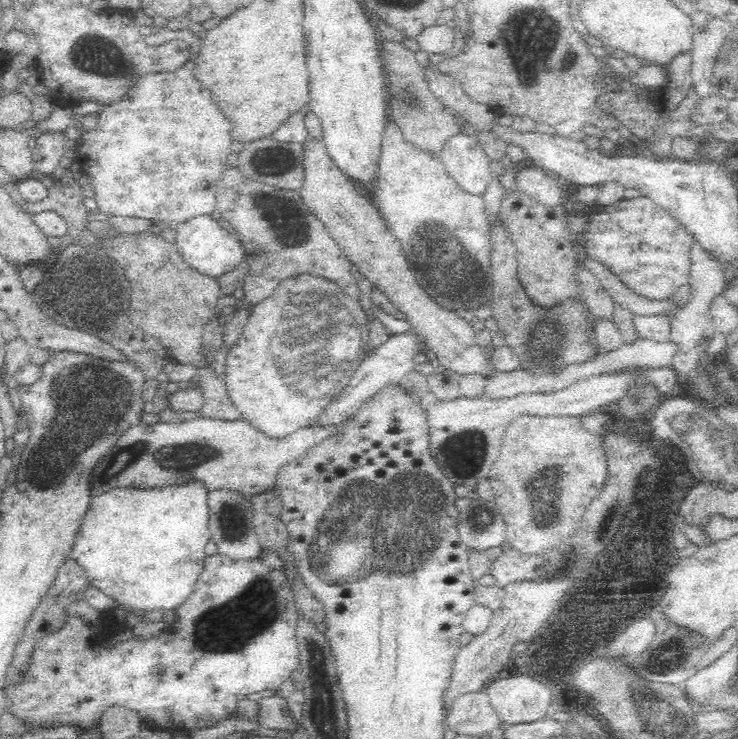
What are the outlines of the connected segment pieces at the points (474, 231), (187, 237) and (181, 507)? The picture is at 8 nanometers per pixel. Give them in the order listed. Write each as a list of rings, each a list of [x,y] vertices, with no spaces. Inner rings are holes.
[[[385,126],[373,185],[374,203],[392,236],[402,245],[405,259],[418,284],[445,309],[457,312],[461,316],[464,312],[472,314],[476,308],[492,302],[494,290],[494,281],[491,279],[491,226],[486,217],[482,198],[458,188],[454,178],[448,176],[444,164],[440,164],[438,156],[428,156],[412,144],[408,144],[400,134],[396,126]]]
[[[197,216],[188,220],[186,224],[178,226],[175,245],[184,259],[184,262],[194,271],[211,279],[232,272],[242,261],[245,260],[243,246],[236,244],[237,240],[226,238],[228,230],[222,230],[210,216]]]
[[[192,478],[148,488],[118,487],[92,497],[75,535],[72,557],[84,568],[89,584],[104,590],[115,603],[132,610],[172,610],[186,601],[205,568],[206,545],[212,541],[210,491],[205,480]]]

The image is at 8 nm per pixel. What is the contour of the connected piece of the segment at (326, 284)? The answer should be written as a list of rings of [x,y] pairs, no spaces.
[[[294,274],[282,278],[278,286],[270,293],[270,296],[266,296],[264,300],[260,300],[260,302],[256,302],[248,308],[248,318],[246,318],[246,324],[244,324],[242,338],[227,354],[224,381],[231,401],[244,412],[244,416],[256,428],[264,430],[270,436],[286,436],[286,434],[290,434],[300,427],[306,427],[306,424],[310,420],[314,420],[340,392],[338,388],[334,388],[332,394],[308,400],[308,396],[304,396],[302,392],[290,390],[290,386],[286,386],[282,382],[280,370],[274,366],[274,356],[270,354],[270,340],[276,334],[276,326],[282,320],[284,304],[288,302],[290,296],[294,296],[298,292],[308,292],[308,290],[314,290],[314,288],[330,290],[332,280],[310,274]]]

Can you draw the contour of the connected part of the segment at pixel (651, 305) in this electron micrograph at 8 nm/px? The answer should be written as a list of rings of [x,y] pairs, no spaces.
[[[586,258],[584,264],[588,270],[592,270],[594,276],[600,281],[600,284],[608,291],[608,294],[615,300],[616,305],[628,310],[634,315],[672,315],[678,308],[679,298],[672,296],[671,298],[646,298],[636,294],[634,290],[626,288],[618,277],[612,276],[612,272],[598,261]]]

